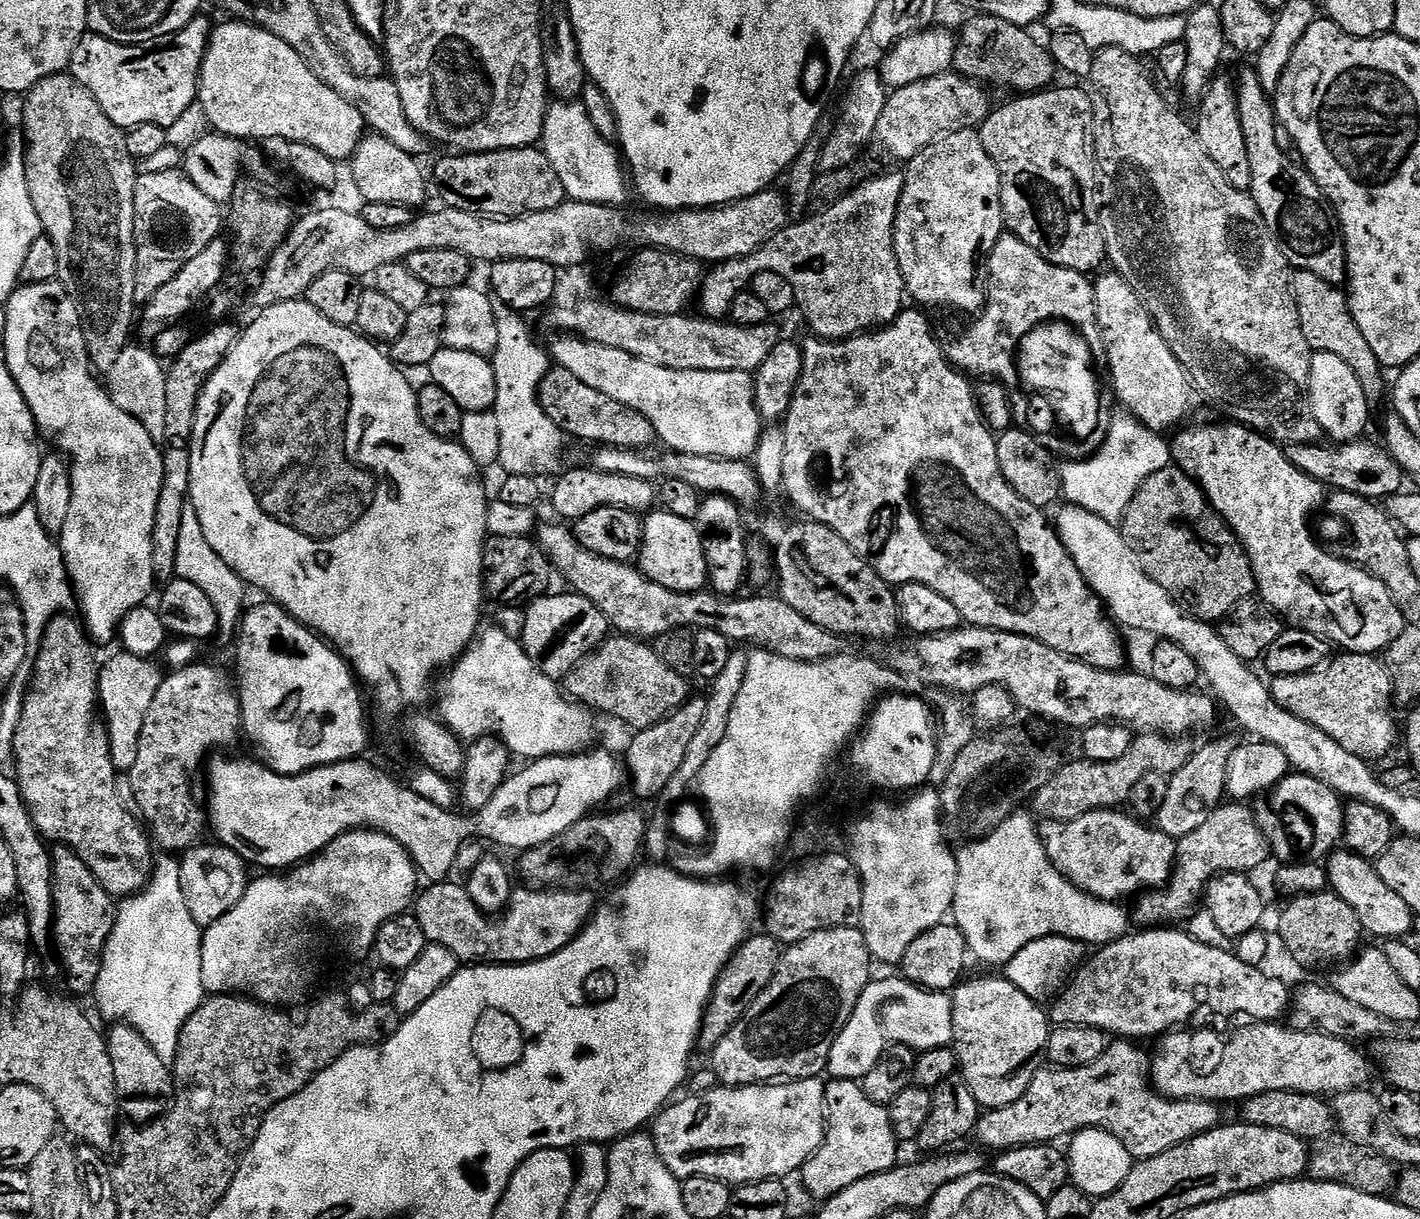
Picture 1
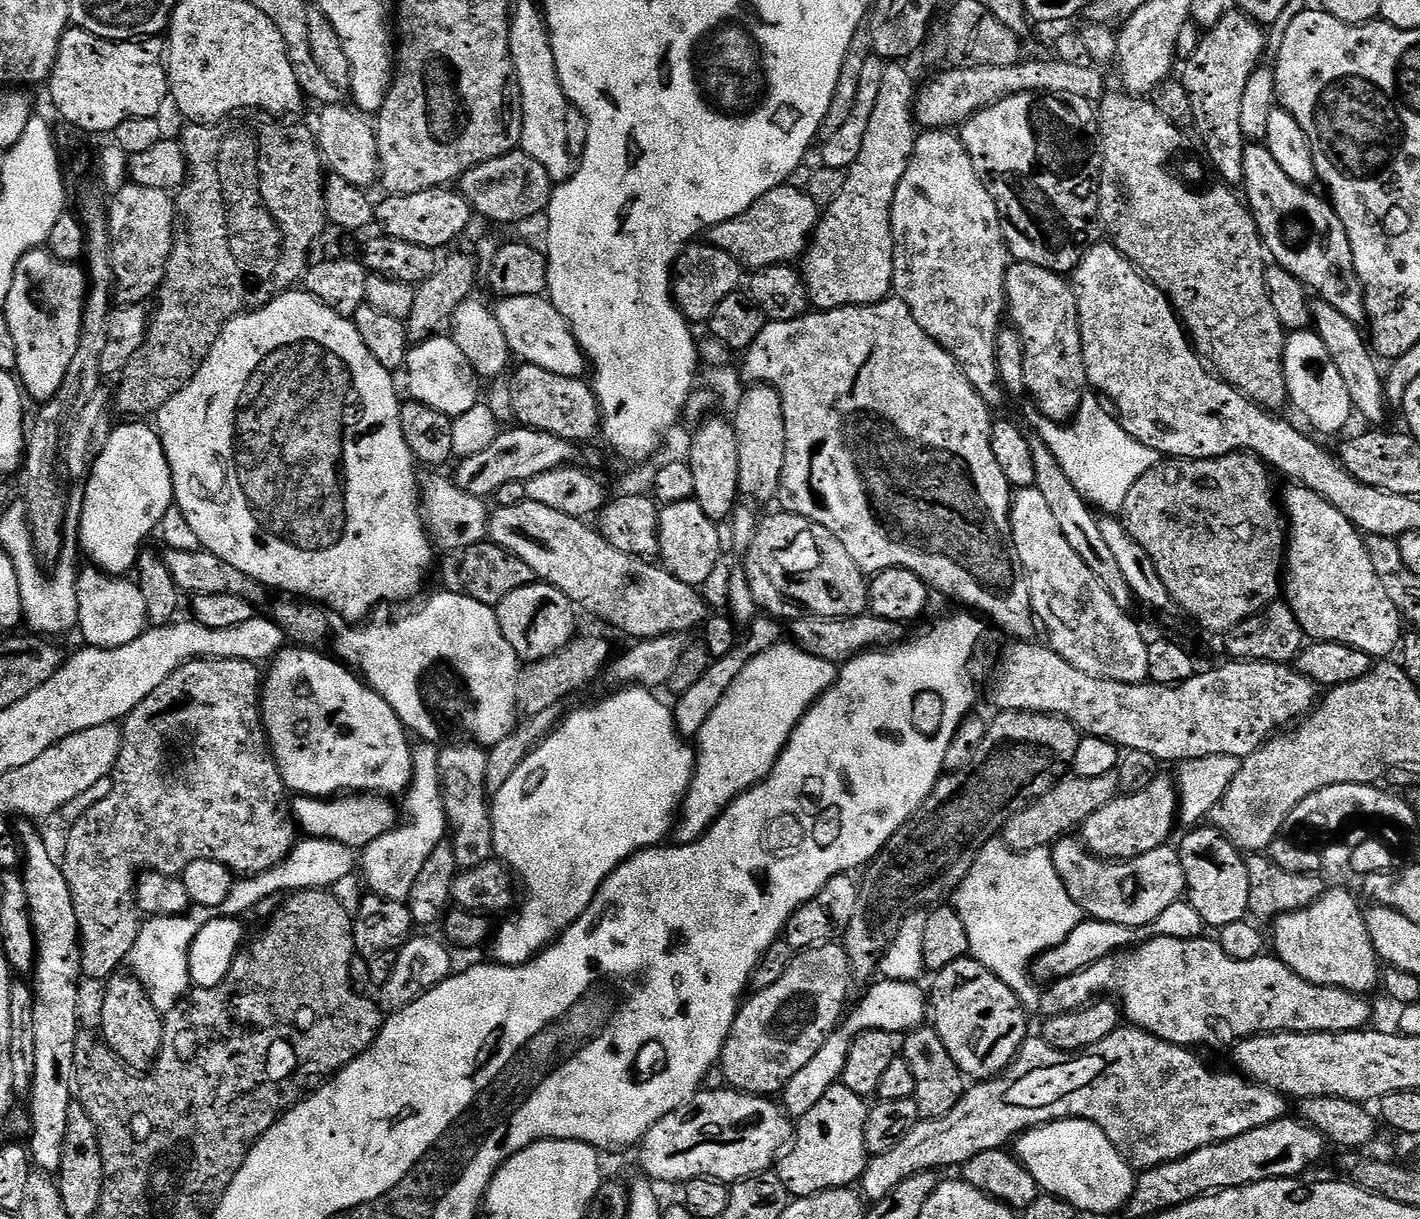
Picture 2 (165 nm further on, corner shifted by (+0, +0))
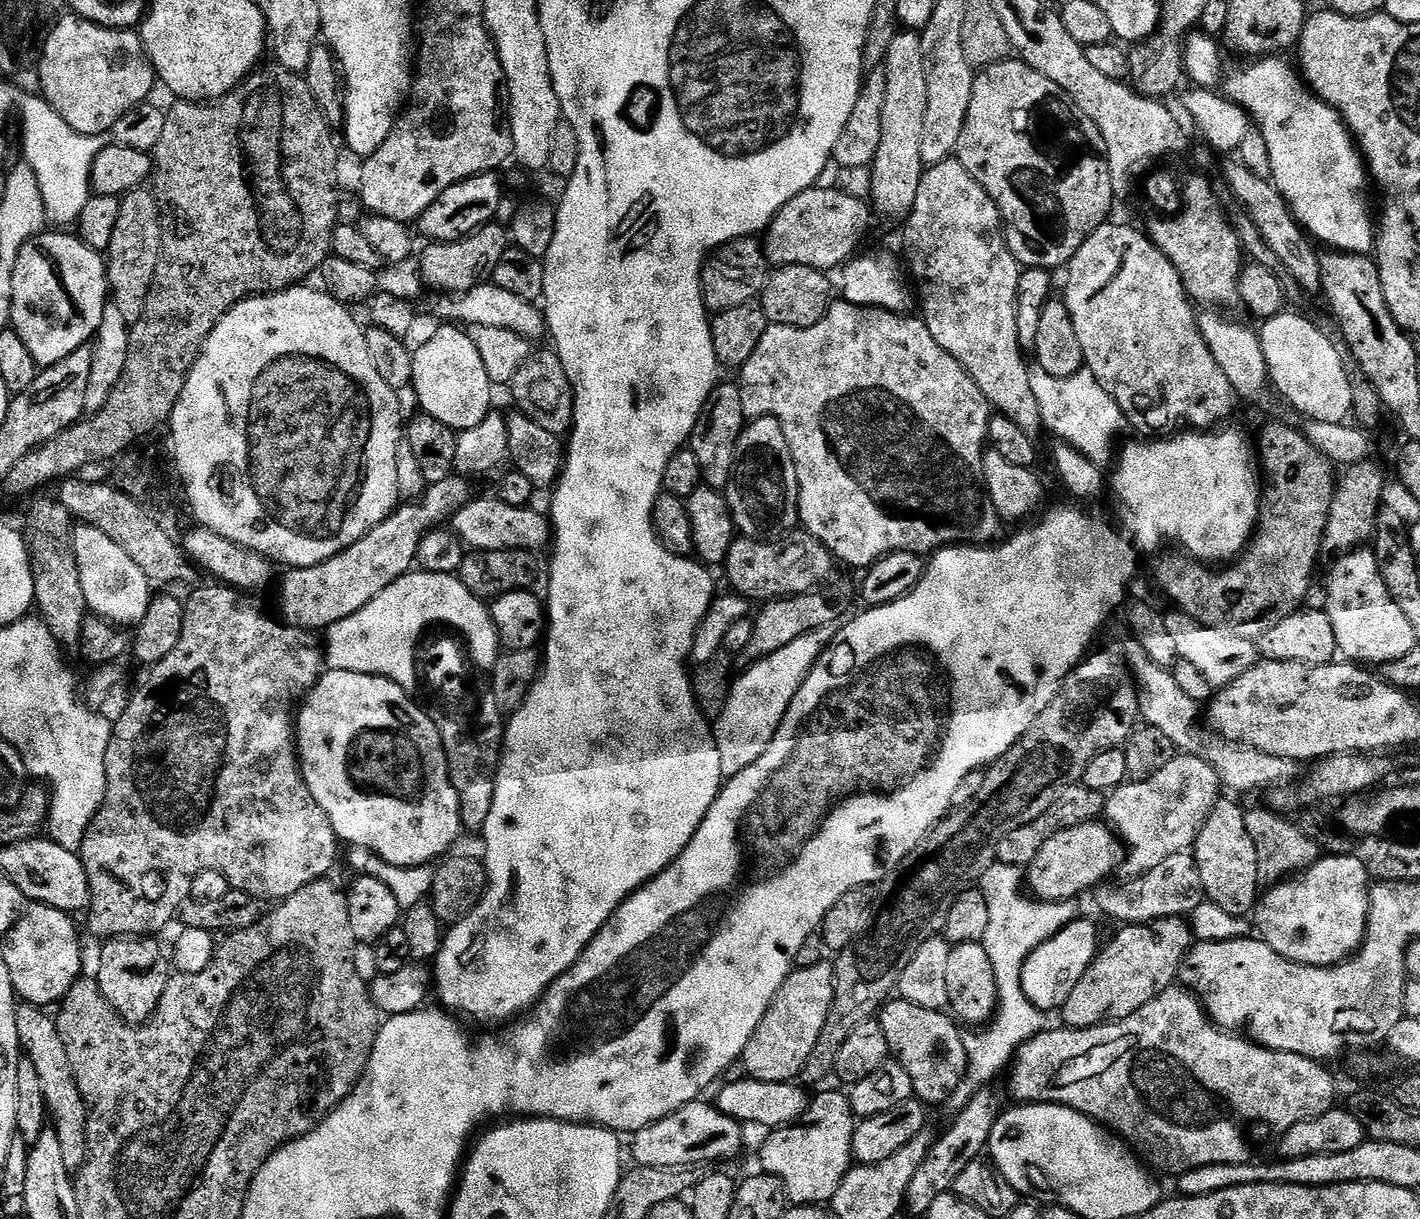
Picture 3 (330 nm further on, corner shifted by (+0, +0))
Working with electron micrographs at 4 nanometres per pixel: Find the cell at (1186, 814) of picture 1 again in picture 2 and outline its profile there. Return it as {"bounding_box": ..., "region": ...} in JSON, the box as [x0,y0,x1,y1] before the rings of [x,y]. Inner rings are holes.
{"bounding_box":[1082,774,1178,860],"region":[[[1161,774],[1157,776],[1156,779],[1151,780],[1146,787],[1139,790],[1129,791],[1127,794],[1129,796],[1123,796],[1123,794],[1117,795],[1106,806],[1102,806],[1102,810],[1098,810],[1094,814],[1090,814],[1090,818],[1086,818],[1086,822],[1082,825],[1082,833],[1084,832],[1084,836],[1082,835],[1083,843],[1086,845],[1088,851],[1091,852],[1093,856],[1099,856],[1105,860],[1133,860],[1134,857],[1146,854],[1150,850],[1165,847],[1165,845],[1171,841],[1168,839],[1170,839],[1172,836],[1172,820],[1174,824],[1174,821],[1178,816],[1178,788],[1174,783],[1173,777],[1171,780],[1167,774]]]}

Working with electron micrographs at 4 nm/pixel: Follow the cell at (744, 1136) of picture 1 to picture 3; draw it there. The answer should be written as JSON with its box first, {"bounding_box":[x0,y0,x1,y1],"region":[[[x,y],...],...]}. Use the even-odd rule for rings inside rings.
{"bounding_box":[632,1102,741,1170],"region":[[[693,1102],[682,1106],[666,1118],[654,1122],[649,1128],[635,1133],[632,1156],[642,1168],[675,1168],[688,1170],[691,1164],[704,1164],[707,1160],[728,1160],[740,1148],[741,1125],[722,1118],[711,1103]]]}

